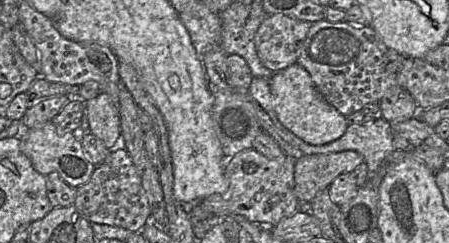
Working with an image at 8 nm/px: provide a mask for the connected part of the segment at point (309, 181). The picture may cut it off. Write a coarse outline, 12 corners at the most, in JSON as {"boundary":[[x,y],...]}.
{"boundary":[[353,150],[302,156],[296,197],[310,202],[363,162]]}

